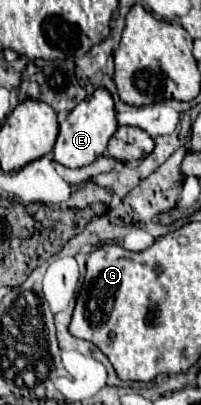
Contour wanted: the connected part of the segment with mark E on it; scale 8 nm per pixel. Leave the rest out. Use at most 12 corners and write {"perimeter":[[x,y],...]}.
{"perimeter":[[106,89],[60,125],[54,161],[76,169],[104,155],[118,121]]}

